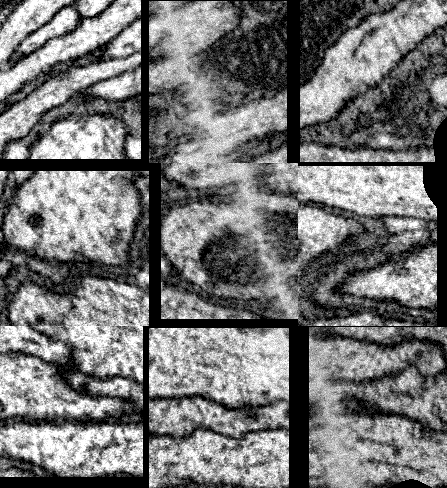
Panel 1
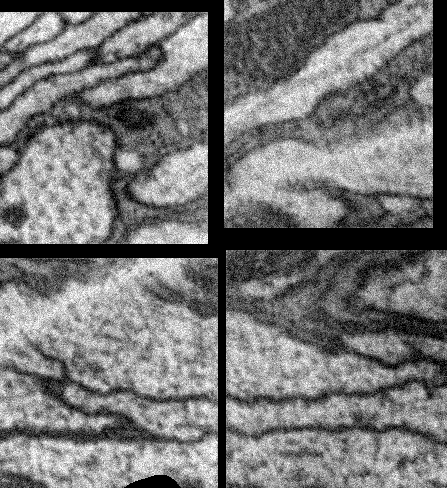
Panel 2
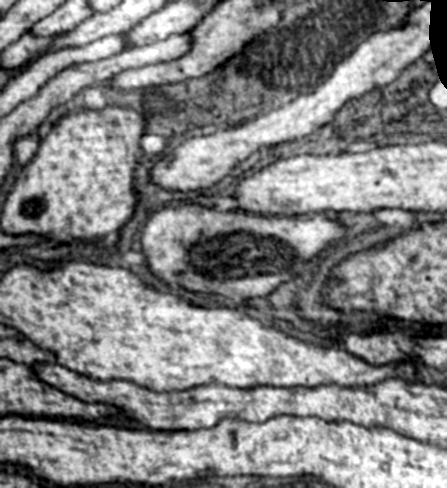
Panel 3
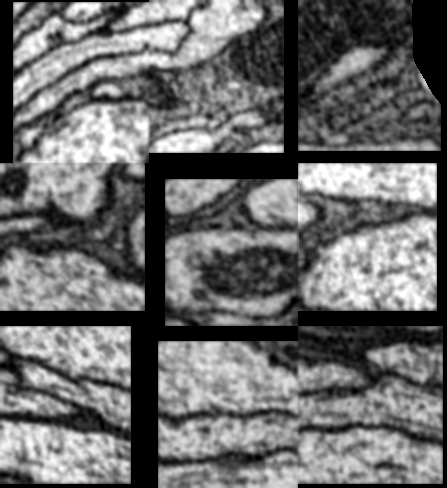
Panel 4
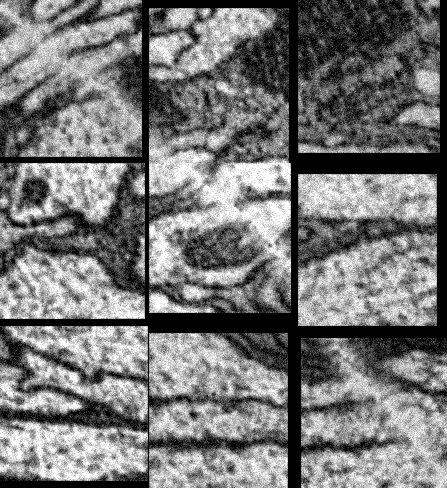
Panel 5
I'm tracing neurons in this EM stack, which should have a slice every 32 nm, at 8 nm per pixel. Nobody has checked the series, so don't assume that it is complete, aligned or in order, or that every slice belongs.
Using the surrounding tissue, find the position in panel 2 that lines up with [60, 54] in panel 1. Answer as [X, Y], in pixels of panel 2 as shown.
[40, 59]

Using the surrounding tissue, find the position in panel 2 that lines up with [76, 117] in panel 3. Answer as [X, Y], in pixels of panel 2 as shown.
[54, 127]

